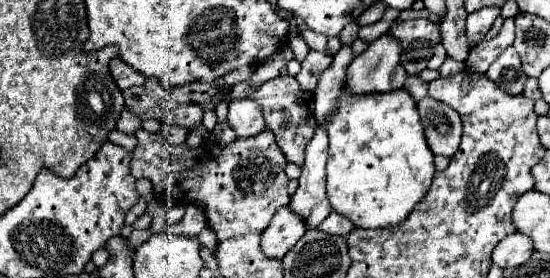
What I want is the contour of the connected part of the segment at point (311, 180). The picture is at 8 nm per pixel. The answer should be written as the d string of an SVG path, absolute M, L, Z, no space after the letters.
M317 125L311 141L305 147L303 173L299 187L291 197L291 211L307 221L307 229L317 227L333 209L325 195L325 163L327 163L327 133Z

